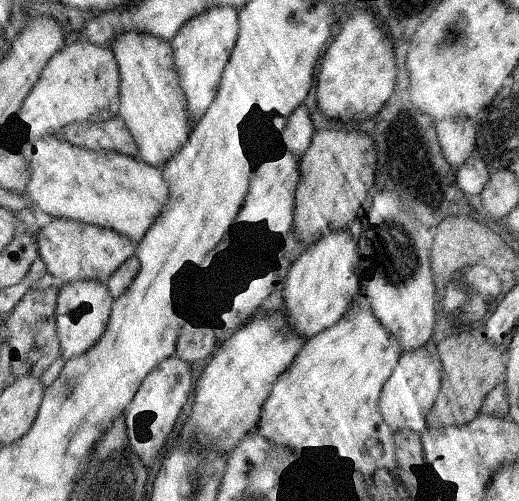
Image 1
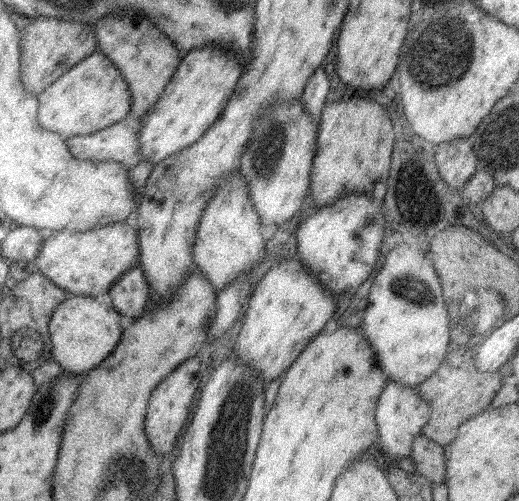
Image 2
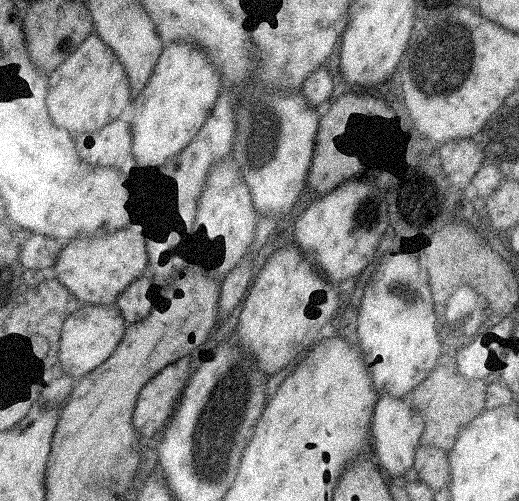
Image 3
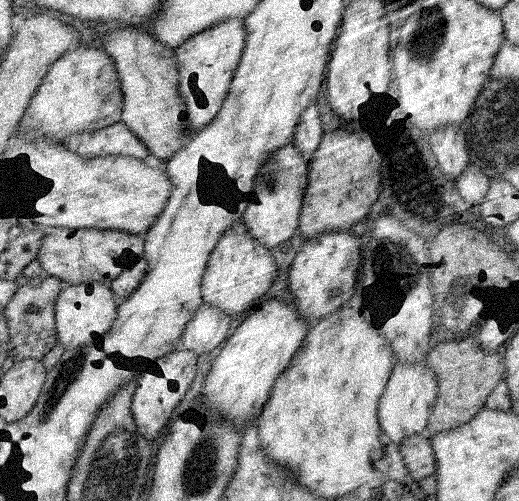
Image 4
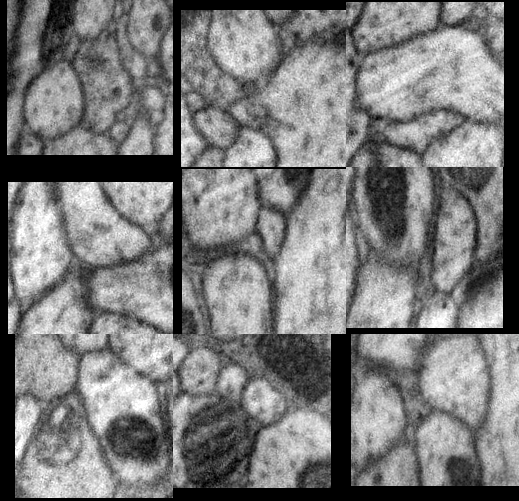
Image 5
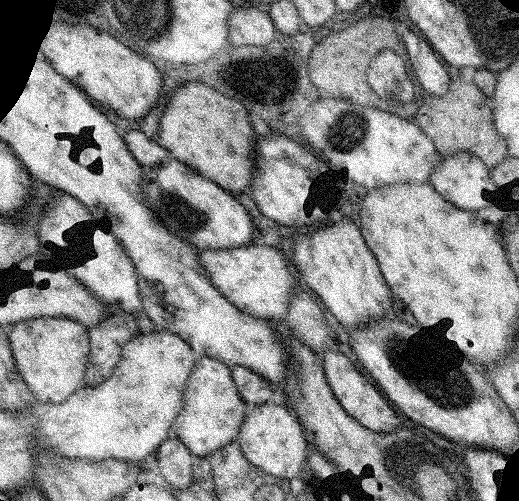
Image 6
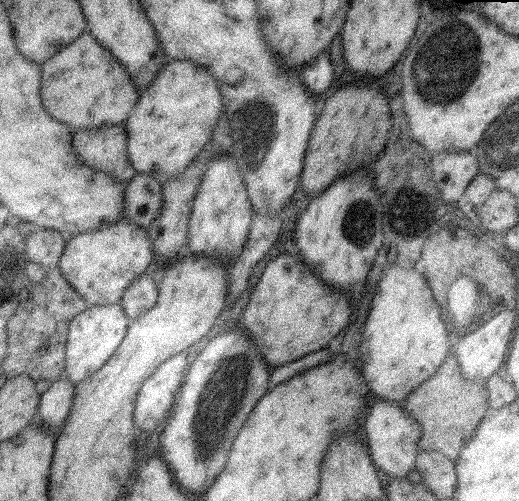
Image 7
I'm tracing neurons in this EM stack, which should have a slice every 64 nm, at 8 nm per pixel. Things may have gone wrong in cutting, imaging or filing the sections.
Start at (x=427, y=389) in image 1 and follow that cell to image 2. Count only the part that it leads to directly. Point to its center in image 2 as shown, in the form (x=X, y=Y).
(x=401, y=413)

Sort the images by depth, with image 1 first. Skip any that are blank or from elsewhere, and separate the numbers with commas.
1, 4, 5, 6, 2, 3, 7

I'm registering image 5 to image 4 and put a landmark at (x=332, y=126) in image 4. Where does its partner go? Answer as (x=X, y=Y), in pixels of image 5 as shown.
(x=247, y=233)

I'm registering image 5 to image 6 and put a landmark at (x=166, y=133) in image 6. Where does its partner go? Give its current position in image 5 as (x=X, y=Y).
(x=246, y=234)

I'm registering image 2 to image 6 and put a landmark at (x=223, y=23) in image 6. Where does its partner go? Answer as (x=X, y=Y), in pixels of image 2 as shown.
(x=450, y=130)

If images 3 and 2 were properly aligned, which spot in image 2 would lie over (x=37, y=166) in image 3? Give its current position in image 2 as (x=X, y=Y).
(x=26, y=163)

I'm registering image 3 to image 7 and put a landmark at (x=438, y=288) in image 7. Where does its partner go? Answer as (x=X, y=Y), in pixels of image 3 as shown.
(x=437, y=294)

